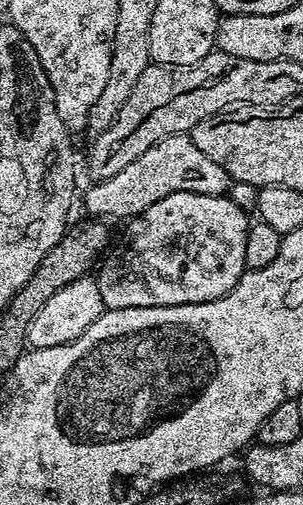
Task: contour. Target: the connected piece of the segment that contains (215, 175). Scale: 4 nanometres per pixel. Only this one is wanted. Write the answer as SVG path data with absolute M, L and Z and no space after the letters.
M176 134L159 140L143 156L131 160L127 168L115 172L115 176L103 178L92 183L93 187L85 194L86 215L97 220L110 220L109 218L125 218L132 220L141 214L151 204L163 200L163 196L171 196L175 192L195 192L203 196L228 195L231 179L229 173L211 156L199 152L195 148L189 134Z

